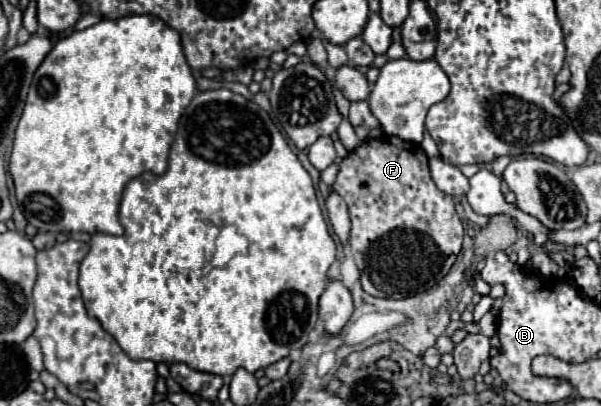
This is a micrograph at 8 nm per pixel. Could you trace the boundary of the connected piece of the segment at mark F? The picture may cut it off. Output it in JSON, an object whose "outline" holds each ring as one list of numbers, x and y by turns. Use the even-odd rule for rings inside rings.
{"outline":[[387,134,365,140,341,162,333,190,349,208,349,246,367,294,407,298,429,290,451,270,461,252,463,222,455,212,453,196,435,186,419,144]]}

